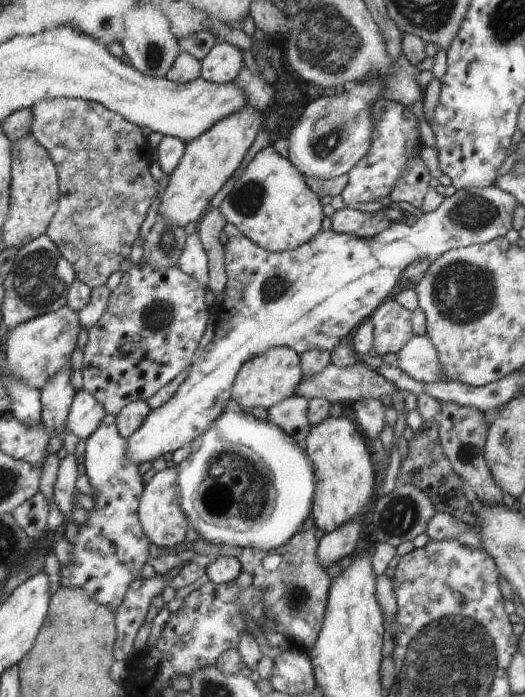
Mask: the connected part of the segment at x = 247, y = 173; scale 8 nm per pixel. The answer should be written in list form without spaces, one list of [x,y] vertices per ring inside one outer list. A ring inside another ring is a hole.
[[[273,145],[260,150],[249,164],[240,170],[243,174],[233,177],[234,184],[227,187],[228,193],[220,203],[219,209],[225,221],[233,224],[254,244],[271,253],[283,253],[310,242],[322,230],[325,215],[319,196],[304,182],[304,175],[289,160],[282,157]]]

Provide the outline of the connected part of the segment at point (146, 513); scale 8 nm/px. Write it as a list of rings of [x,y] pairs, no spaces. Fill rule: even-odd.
[[[176,467],[166,468],[156,473],[152,480],[145,484],[144,492],[140,495],[138,516],[142,530],[150,543],[154,543],[166,551],[182,544],[191,527],[189,518],[180,509],[180,500]]]

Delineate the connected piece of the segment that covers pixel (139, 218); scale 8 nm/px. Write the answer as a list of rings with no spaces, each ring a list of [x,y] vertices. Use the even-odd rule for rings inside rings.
[[[67,98],[43,100],[31,106],[31,113],[30,135],[48,151],[59,178],[58,208],[45,234],[72,265],[77,279],[92,290],[97,289],[106,284],[110,274],[120,270],[122,260],[129,258],[132,244],[139,237],[142,223],[160,190],[160,182],[150,173],[154,148],[141,127],[96,101]]]

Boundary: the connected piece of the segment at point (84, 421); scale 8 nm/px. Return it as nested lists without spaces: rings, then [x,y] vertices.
[[[76,390],[72,404],[69,408],[69,415],[67,416],[67,431],[74,433],[79,440],[86,440],[94,434],[103,418],[107,415],[104,407],[94,398],[89,392],[84,390]]]

